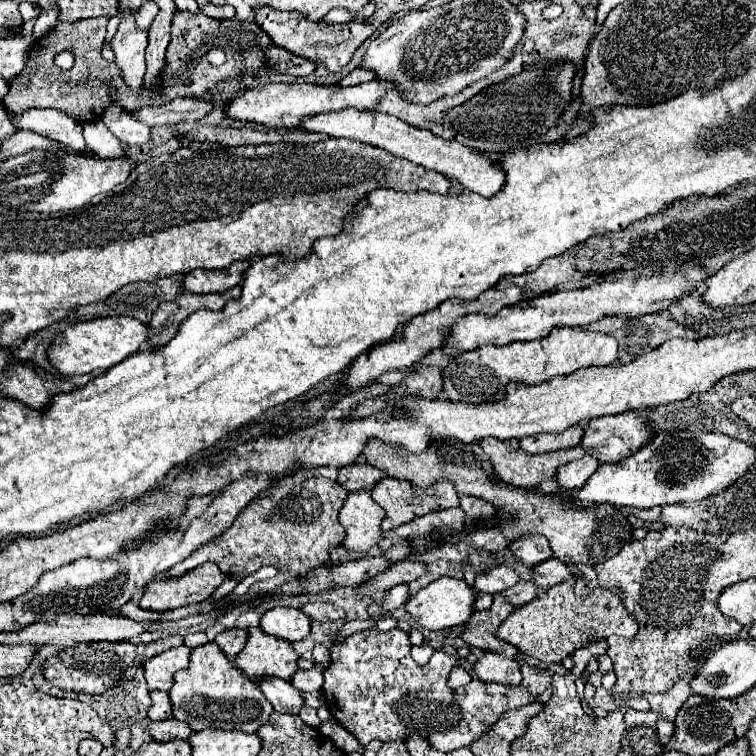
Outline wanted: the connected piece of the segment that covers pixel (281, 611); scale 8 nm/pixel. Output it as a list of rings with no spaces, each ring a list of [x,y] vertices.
[[[273,607],[261,617],[261,629],[295,643],[311,633],[311,619],[293,607]]]

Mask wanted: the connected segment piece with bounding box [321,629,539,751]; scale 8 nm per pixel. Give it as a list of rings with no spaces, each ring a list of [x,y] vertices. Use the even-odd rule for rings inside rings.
[[[377,629],[357,631],[347,637],[345,643],[333,643],[331,665],[325,671],[321,691],[337,723],[355,735],[361,745],[373,739],[383,743],[397,741],[405,737],[405,731],[413,731],[429,739],[437,751],[453,751],[479,739],[503,711],[539,701],[539,695],[531,693],[521,683],[511,687],[481,681],[471,663],[461,663],[445,651],[435,651],[427,665],[419,665],[411,659],[409,649],[409,635],[401,629],[391,629],[387,633],[379,633]],[[457,663],[471,675],[471,683],[451,689],[447,679]]]

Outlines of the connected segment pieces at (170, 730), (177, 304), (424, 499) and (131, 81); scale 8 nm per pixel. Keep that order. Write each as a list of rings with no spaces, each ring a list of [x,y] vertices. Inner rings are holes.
[[[171,717],[171,719],[167,719],[167,721],[151,723],[151,725],[147,727],[147,731],[149,731],[157,741],[173,741],[173,739],[185,739],[185,741],[187,741],[187,739],[195,733],[187,723],[183,723],[183,721],[175,719],[175,717]]]
[[[231,291],[227,293],[213,293],[213,295],[193,295],[193,293],[183,293],[179,295],[177,301],[165,301],[161,307],[153,313],[151,319],[151,333],[149,333],[149,345],[151,347],[161,347],[167,341],[173,339],[177,333],[181,321],[195,309],[215,309],[219,311],[231,297]]]
[[[383,477],[381,483],[377,483],[377,487],[371,491],[371,497],[375,499],[375,503],[379,503],[385,509],[385,519],[381,523],[383,531],[395,529],[403,523],[413,521],[415,517],[433,513],[433,511],[443,511],[443,509],[451,509],[451,507],[459,507],[459,495],[455,491],[455,487],[451,483],[437,483],[433,487],[423,487],[423,489],[413,489],[413,485],[409,485],[409,481],[399,481],[393,477]]]
[[[133,15],[125,19],[115,39],[111,41],[111,49],[115,51],[115,63],[121,69],[121,77],[131,91],[139,91],[143,85],[145,75],[145,47],[147,47],[147,33],[135,29]]]

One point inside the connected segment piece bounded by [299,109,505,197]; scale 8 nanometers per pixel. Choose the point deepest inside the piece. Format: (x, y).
(479, 174)

